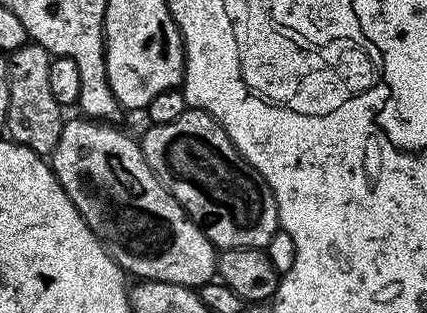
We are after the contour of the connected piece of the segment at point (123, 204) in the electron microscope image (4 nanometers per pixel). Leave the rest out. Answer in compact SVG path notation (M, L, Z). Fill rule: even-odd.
M86 117L68 118L61 129L61 141L57 141L49 156L61 189L73 201L77 213L89 225L89 229L107 248L112 259L128 276L143 281L176 283L182 287L198 289L212 282L217 275L217 249L205 237L205 233L187 215L187 210L171 196L167 186L149 169L138 138L130 139L123 131L111 127L110 122Z

